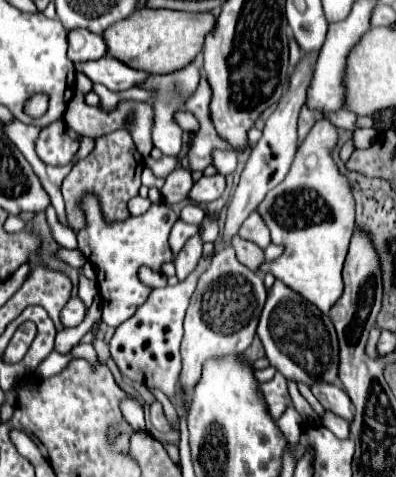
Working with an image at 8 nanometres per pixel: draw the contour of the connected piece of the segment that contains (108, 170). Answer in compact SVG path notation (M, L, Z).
M128 127L98 137L94 151L72 167L72 171L66 175L61 185L62 194L68 194L69 204L73 204L73 226L77 226L77 231L86 226L85 214L80 209L79 203L88 193L97 195L103 217L107 222L126 221L130 217L128 201L138 195L142 169L144 169L144 159L138 153Z

